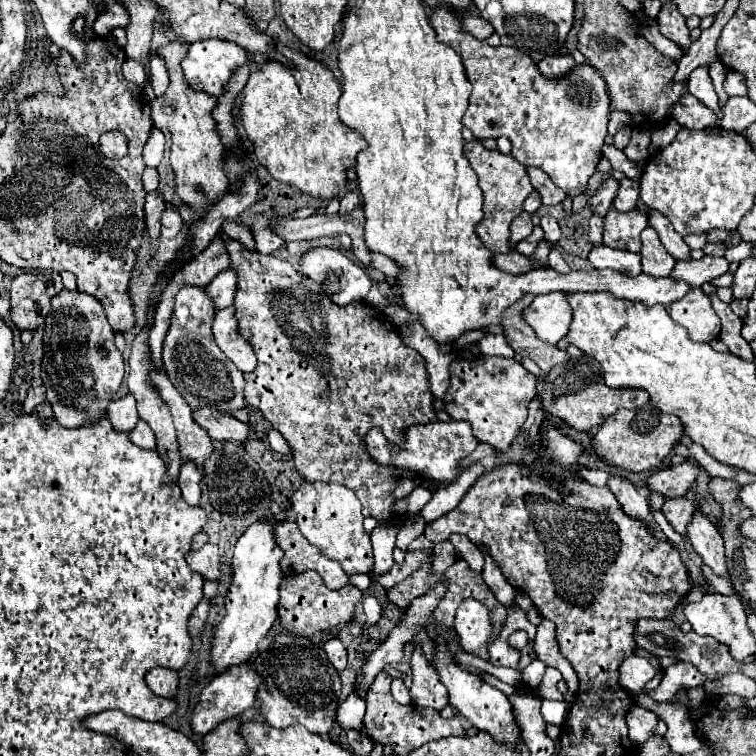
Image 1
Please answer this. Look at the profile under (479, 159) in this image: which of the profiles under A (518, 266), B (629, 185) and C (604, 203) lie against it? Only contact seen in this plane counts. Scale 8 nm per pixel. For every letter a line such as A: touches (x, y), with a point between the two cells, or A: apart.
A: touches (502, 253)
B: apart
C: apart

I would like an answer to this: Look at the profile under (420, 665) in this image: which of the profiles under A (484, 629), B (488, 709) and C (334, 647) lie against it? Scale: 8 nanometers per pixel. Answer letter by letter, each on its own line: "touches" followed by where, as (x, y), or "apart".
A: apart
B: touches (441, 681)
C: apart

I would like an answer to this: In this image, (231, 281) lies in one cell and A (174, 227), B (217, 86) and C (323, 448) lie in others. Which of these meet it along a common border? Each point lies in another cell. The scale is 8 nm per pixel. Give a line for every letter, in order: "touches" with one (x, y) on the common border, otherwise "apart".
A: apart
B: apart
C: touches (237, 282)

